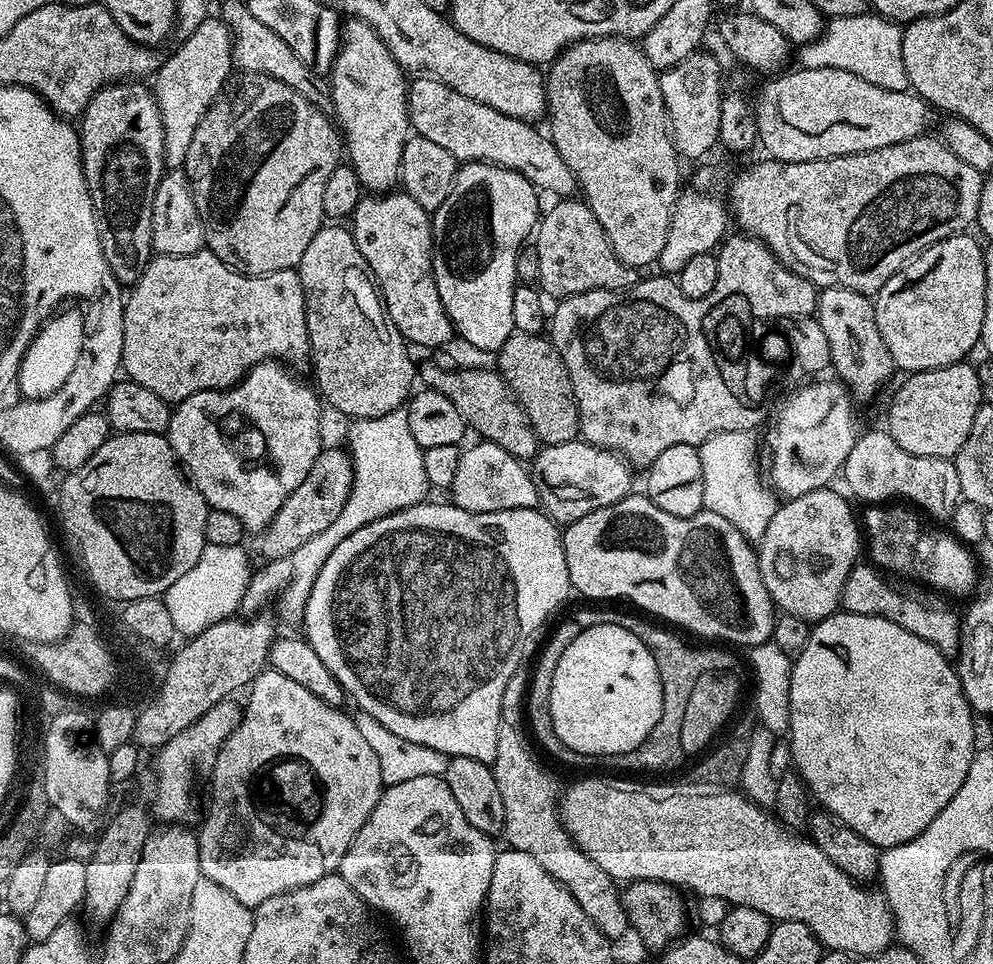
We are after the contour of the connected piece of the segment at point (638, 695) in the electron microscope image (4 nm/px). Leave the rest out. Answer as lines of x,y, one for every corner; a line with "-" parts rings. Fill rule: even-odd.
590,624
581,627
575,638
566,646
562,658
558,658
558,666
554,669
554,682
550,686
548,701
550,702
550,718
554,722
554,734
558,734
558,738
562,738
565,746
577,757
623,756
626,752
634,751
648,737
650,730
654,730
654,726
662,714
662,682
658,678
658,666
654,662
654,654
645,646
642,638
638,638
638,634
630,634
630,630
626,630
617,624

